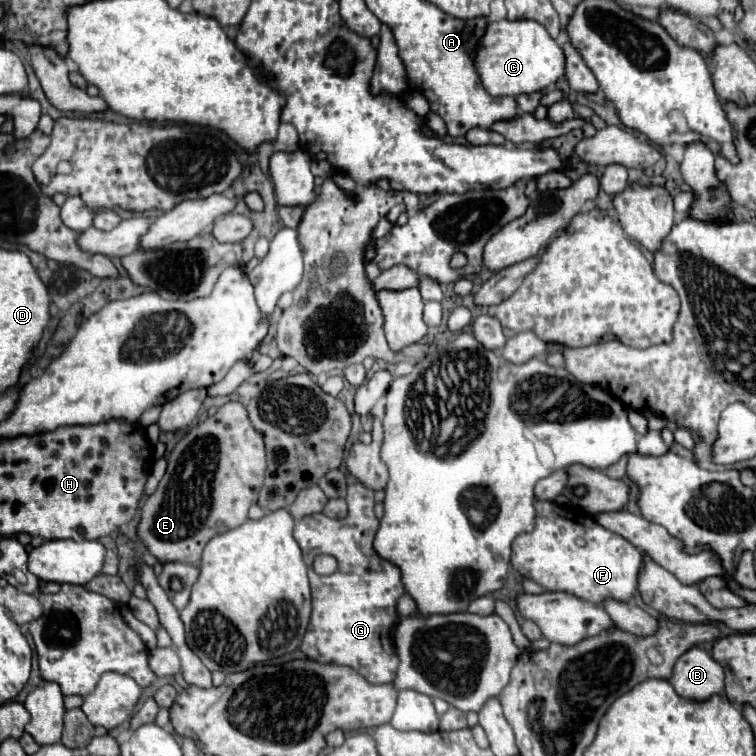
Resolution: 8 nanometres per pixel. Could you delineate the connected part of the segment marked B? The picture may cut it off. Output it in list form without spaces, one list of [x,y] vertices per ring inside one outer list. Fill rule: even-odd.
[[[696,646],[680,656],[670,684],[682,698],[704,702],[724,692],[724,668],[706,650]]]

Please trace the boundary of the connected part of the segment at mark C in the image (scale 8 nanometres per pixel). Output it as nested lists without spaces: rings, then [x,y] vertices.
[[[534,20],[490,22],[476,52],[476,70],[490,96],[518,96],[542,92],[564,76],[564,50],[550,38],[546,28]]]

